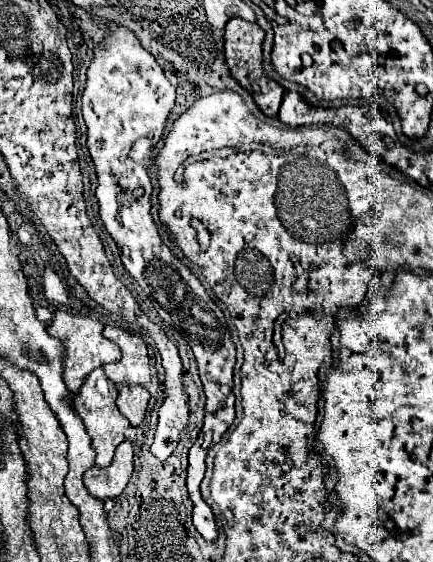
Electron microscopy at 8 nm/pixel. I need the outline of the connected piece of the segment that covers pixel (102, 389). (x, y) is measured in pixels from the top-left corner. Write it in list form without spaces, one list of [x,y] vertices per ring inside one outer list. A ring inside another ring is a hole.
[[[95,369],[87,375],[83,387],[81,387],[81,393],[73,397],[73,405],[75,405],[75,411],[77,415],[83,419],[83,425],[91,437],[91,445],[95,449],[95,465],[97,467],[107,467],[113,459],[113,453],[117,449],[119,443],[125,441],[125,435],[123,431],[129,427],[129,421],[121,415],[121,411],[117,409],[117,389],[115,385],[105,377],[103,369]]]

